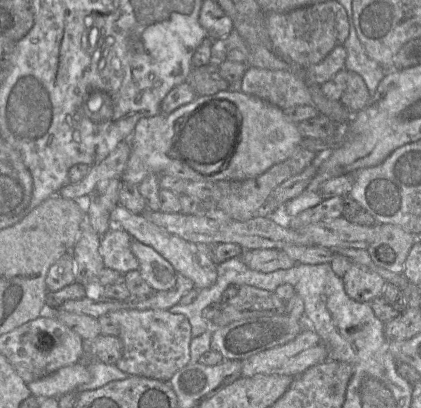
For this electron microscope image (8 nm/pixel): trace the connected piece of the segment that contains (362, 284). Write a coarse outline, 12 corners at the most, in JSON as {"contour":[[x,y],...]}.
{"contour":[[360,264],[342,278],[347,295],[370,303],[383,296],[385,280]]}

